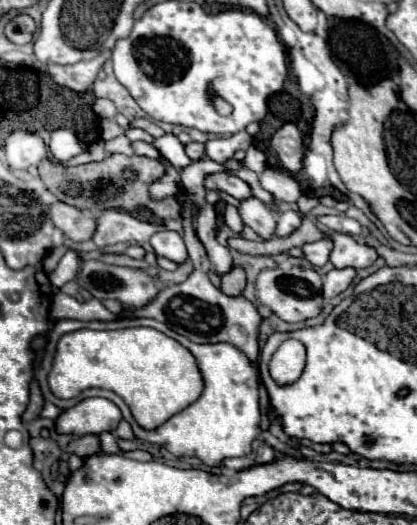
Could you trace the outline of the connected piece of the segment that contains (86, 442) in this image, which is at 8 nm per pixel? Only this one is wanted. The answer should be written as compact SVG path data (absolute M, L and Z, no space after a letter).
M83 435L83 437L77 437L73 439L67 449L65 449L69 455L77 455L81 459L85 457L91 457L95 453L99 453L99 439L95 435Z

